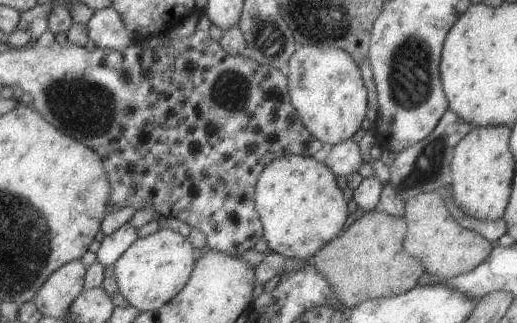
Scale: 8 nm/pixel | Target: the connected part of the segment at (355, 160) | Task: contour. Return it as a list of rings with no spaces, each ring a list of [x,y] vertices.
[[[351,140],[327,146],[319,157],[334,175],[344,175],[344,177],[357,171],[364,163],[359,153],[358,144]]]

